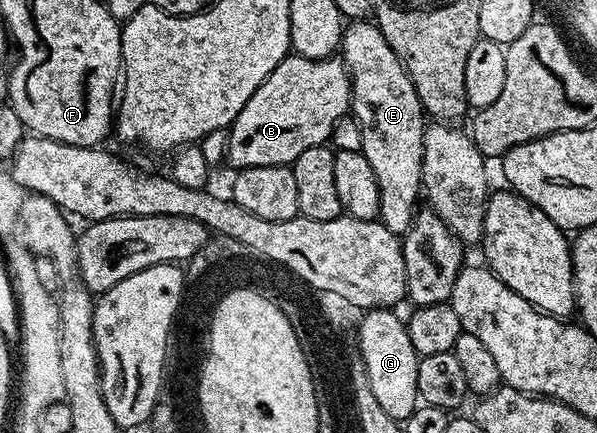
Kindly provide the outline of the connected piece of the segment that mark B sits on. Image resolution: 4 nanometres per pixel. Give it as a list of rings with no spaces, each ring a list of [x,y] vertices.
[[[288,56],[282,63],[264,81],[260,84],[260,88],[256,88],[256,92],[252,92],[252,96],[248,100],[248,104],[244,104],[244,108],[240,108],[240,112],[236,116],[236,120],[228,127],[228,137],[226,139],[226,156],[225,161],[231,162],[234,168],[243,166],[290,166],[300,156],[300,152],[305,152],[307,148],[316,148],[317,146],[329,143],[334,133],[334,125],[336,120],[347,117],[350,110],[350,74],[346,71],[346,64],[341,57],[333,58],[300,58],[297,56]]]

